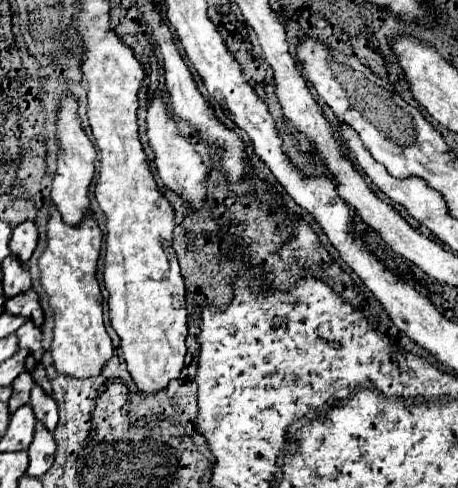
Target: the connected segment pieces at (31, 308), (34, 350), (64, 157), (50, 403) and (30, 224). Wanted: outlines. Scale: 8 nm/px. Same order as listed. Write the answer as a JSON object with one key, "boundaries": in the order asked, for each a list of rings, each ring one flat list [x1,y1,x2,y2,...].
{"boundaries":[[[27,290,15,298,9,298,5,302,5,310,9,314,21,314,29,320,33,320,37,326,43,324,43,310,41,310,41,304,39,304,39,296,35,290]],[[25,322,17,330,17,336,19,336,19,348,29,348,31,354,37,360,41,360,41,356,43,356,43,346,41,346,43,332,41,332,41,328,37,328,33,322]],[[67,96,61,102,61,112,57,120,59,128,59,160,57,160,57,174,53,178,53,190,51,200,55,208,59,210,65,224,79,224,85,214,91,214,91,202,89,202,89,184,95,176,95,148,83,128,79,126,77,118,77,100]],[[37,384,31,390,31,408,35,412,35,418,45,422,47,430,53,432,55,426,57,426,57,420,59,420,59,416,57,416,57,402,49,394,45,394,43,388,37,386]],[[27,220,13,228,13,238,9,242,9,248,13,254,19,256,21,262,27,262,31,258,33,250,37,248,37,240,39,240,39,232,37,232,35,222]]]}

